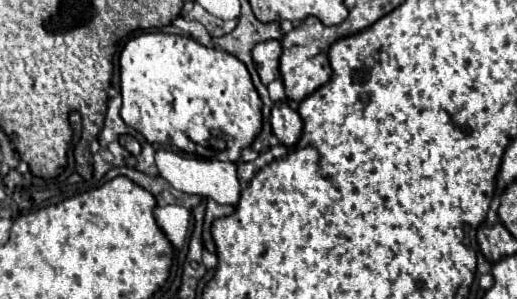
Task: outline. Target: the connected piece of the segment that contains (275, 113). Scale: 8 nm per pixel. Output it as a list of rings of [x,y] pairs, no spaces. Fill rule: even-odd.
[[[277,101],[271,109],[271,127],[277,139],[289,147],[297,143],[303,129],[303,119],[287,101]]]

